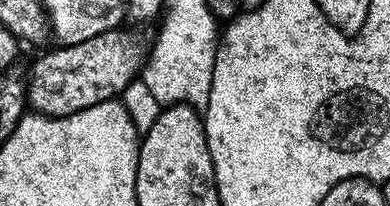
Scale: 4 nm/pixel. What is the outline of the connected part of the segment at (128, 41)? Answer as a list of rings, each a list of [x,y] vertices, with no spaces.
[[[111,28],[106,34],[98,34],[87,42],[57,47],[57,52],[44,52],[26,72],[26,104],[33,113],[42,116],[69,116],[78,110],[98,106],[107,100],[120,98],[132,80],[141,75],[146,63],[146,40],[136,32],[124,32]]]

